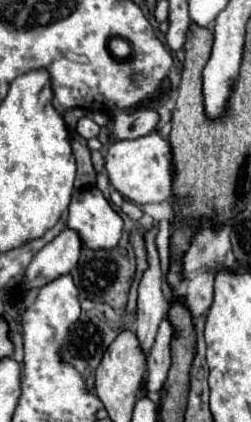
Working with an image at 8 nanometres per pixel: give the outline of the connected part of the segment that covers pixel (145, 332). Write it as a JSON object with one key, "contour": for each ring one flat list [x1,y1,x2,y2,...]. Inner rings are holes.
{"contour":[[158,225,146,233,146,249,148,249,148,271,144,273,138,287,138,321,136,321,136,337,140,341,140,349,144,355,150,353,154,345,154,337,160,321,168,313,168,303,162,295,162,271,158,261,158,251,154,245,154,237,158,233]]}

